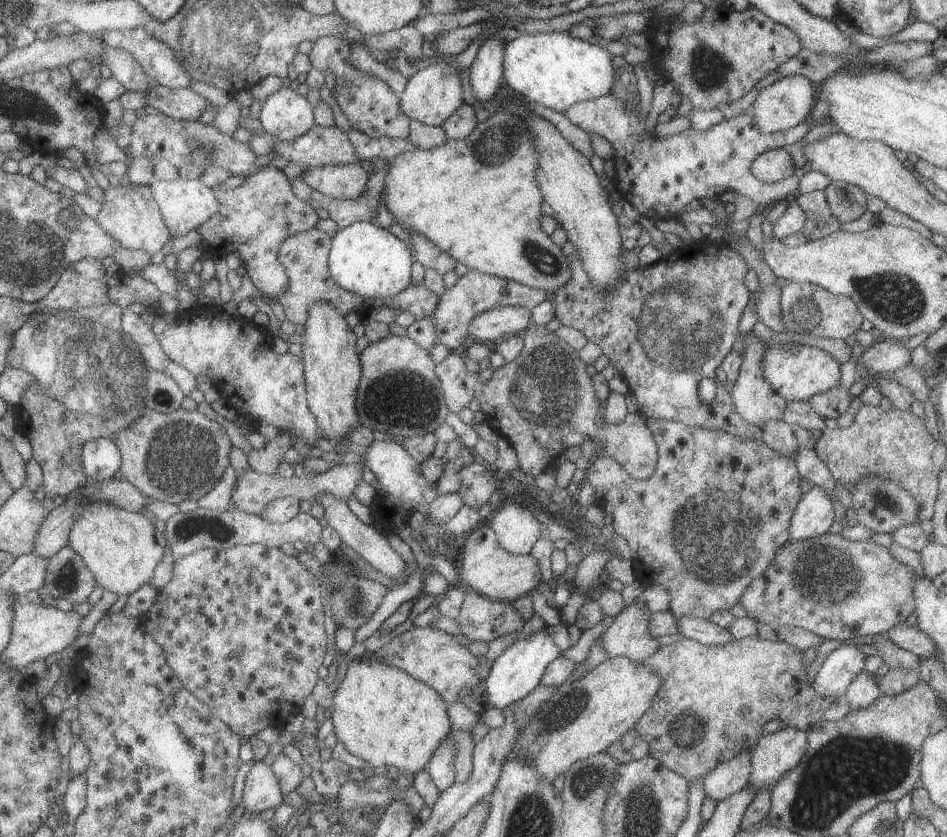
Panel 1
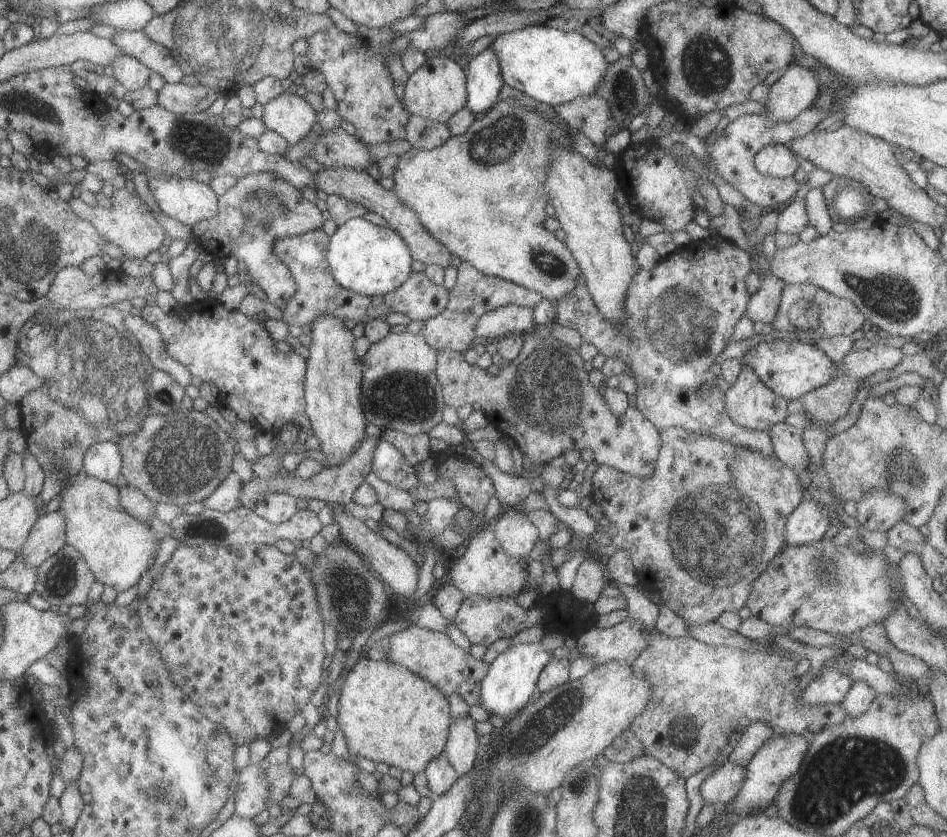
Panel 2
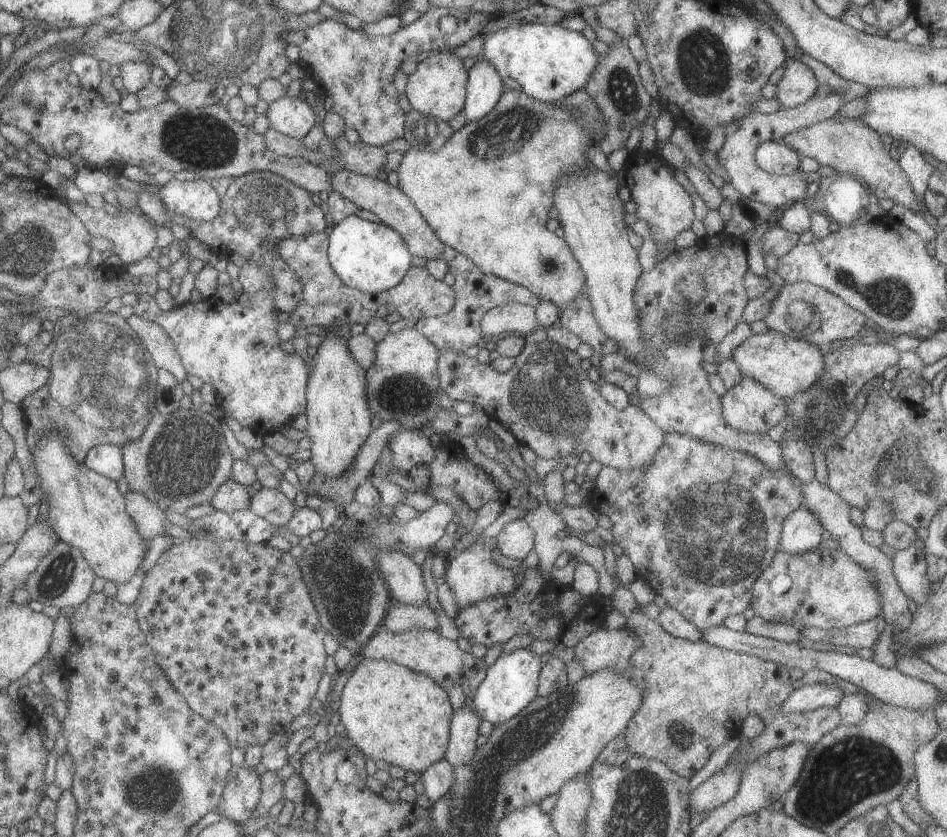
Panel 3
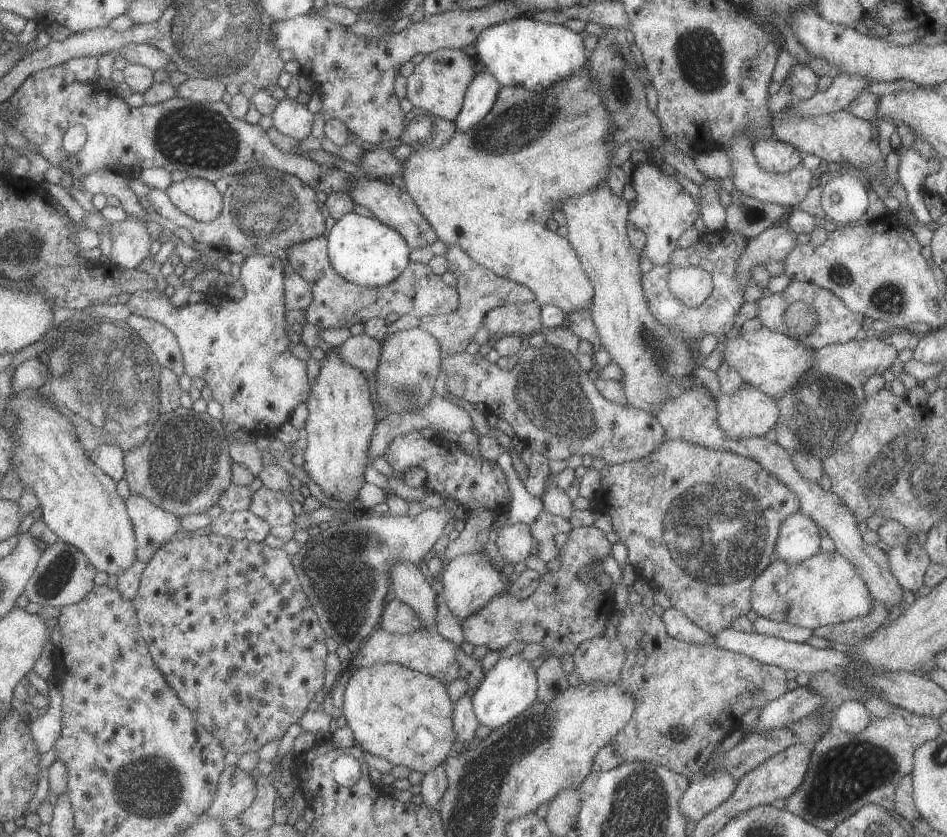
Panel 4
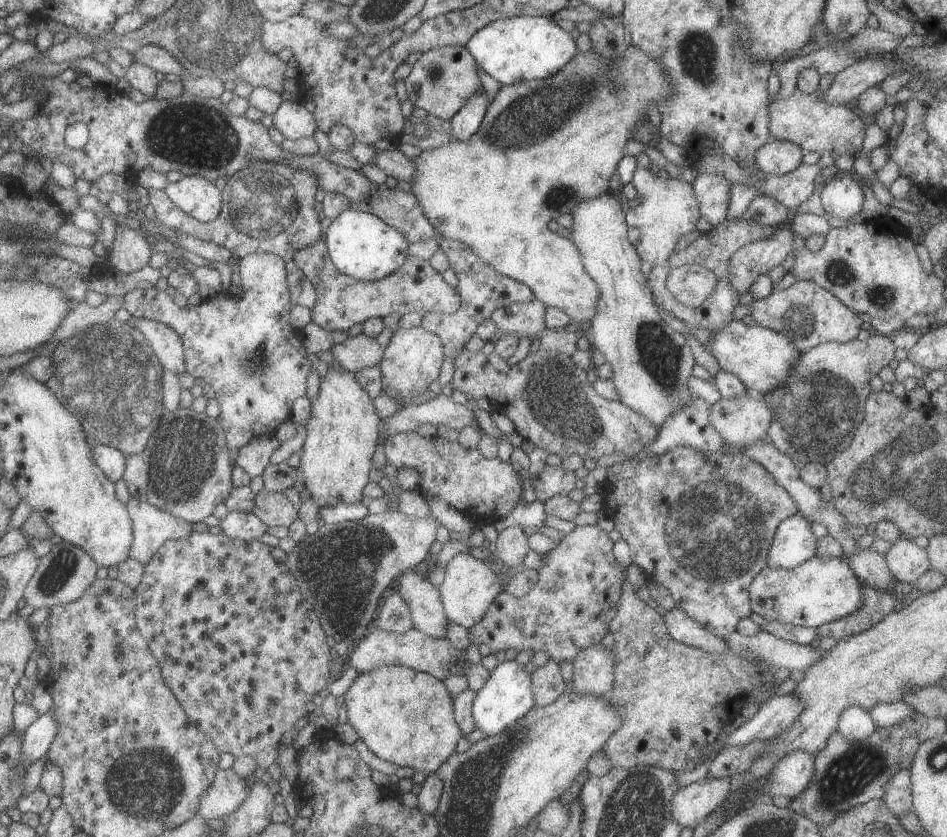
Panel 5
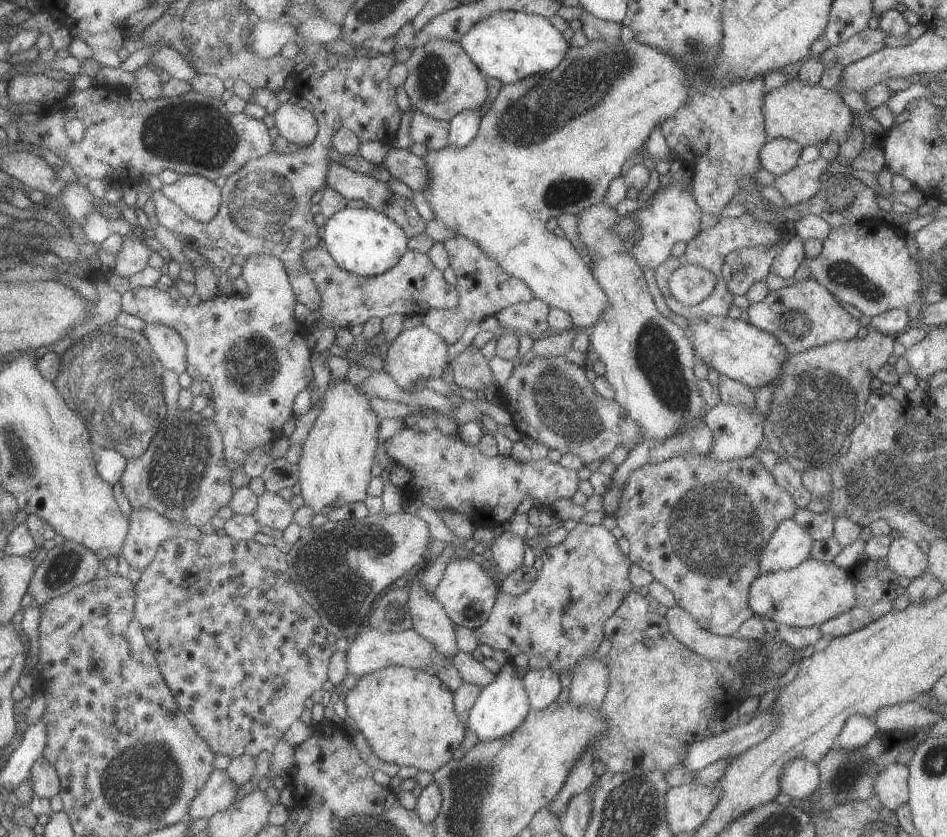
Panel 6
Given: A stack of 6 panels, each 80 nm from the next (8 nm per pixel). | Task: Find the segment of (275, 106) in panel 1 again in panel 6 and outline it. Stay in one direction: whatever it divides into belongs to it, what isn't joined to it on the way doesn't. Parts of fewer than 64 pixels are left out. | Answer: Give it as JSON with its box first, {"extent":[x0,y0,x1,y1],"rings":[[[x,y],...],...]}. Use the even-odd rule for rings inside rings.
{"extent":[274,103,319,146],"rings":[[[281,103],[274,116],[279,134],[289,142],[304,146],[317,137],[319,124],[316,117],[299,103]]]}

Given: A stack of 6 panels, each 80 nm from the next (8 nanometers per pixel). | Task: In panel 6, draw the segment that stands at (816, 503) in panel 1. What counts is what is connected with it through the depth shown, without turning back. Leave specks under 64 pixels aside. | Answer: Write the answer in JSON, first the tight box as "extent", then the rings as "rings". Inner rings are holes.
{"extent":[759,518,814,572],"rings":[[[794,518],[783,520],[763,550],[759,572],[790,570],[810,558],[814,540]]]}

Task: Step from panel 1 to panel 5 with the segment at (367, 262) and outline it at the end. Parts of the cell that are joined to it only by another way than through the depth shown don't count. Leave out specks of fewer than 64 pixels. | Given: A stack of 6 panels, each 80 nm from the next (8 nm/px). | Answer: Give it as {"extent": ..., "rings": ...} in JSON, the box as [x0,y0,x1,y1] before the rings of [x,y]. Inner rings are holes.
{"extent":[324,209,407,281],"rings":[[[348,209],[337,216],[324,235],[329,258],[346,276],[359,281],[377,281],[394,274],[407,259],[407,238],[372,213]]]}

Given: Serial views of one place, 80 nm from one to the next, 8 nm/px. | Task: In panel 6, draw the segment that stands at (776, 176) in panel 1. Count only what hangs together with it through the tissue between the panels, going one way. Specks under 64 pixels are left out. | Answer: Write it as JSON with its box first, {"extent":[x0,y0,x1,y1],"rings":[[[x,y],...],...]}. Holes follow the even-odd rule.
{"extent":[761,139,803,177],"rings":[[[769,139],[761,148],[761,168],[779,177],[800,164],[803,147],[790,139]]]}

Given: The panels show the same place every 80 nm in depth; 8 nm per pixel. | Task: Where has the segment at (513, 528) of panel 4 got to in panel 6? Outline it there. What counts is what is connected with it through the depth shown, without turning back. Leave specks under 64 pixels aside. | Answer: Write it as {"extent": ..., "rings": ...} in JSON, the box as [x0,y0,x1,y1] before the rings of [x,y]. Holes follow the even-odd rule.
{"extent":[489,528,527,578],"rings":[[[508,528],[494,539],[490,548],[493,558],[489,567],[498,578],[501,578],[523,565],[522,559],[527,544],[520,535],[512,533]]]}

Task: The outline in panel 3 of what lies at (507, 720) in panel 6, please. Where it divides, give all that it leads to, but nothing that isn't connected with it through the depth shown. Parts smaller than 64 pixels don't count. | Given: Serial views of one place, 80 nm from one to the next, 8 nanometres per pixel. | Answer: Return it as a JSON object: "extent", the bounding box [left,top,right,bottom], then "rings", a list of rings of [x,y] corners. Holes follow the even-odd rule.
{"extent":[473,648,541,726],"rings":[[[526,648],[517,649],[510,654],[502,653],[498,660],[487,668],[486,676],[479,684],[473,698],[474,704],[481,715],[480,718],[498,726],[526,708],[538,696],[537,688],[541,668],[540,655],[536,655],[536,653]]]}

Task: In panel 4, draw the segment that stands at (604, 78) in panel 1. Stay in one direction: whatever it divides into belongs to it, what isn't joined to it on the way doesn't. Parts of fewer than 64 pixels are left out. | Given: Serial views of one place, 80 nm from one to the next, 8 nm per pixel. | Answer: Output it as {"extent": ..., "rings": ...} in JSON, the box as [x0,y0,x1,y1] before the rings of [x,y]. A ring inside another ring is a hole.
{"extent":[474,16,589,92],"rings":[[[530,16],[518,17],[483,30],[474,42],[477,50],[475,57],[498,79],[502,87],[523,86],[529,91],[542,92],[552,85],[567,81],[573,73],[588,66],[589,57],[584,47],[584,38],[581,33],[564,25],[543,23]]]}

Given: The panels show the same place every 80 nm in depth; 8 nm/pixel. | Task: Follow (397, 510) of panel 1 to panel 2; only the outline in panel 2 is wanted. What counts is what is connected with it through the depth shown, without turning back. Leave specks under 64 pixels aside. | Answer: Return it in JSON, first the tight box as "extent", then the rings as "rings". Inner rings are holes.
{"extent":[373,437,425,491],"rings":[[[380,437],[373,454],[373,470],[384,482],[400,490],[408,491],[418,485],[425,485],[416,477],[416,468],[407,463],[402,451],[391,442]]]}

